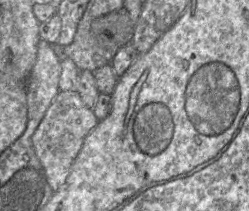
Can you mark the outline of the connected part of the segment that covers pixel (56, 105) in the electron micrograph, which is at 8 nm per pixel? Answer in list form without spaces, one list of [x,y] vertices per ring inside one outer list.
[[[60,91],[53,99],[32,136],[35,153],[44,168],[53,192],[58,191],[66,182],[73,161],[80,152],[86,137],[98,122],[93,110],[83,103],[77,91]]]

